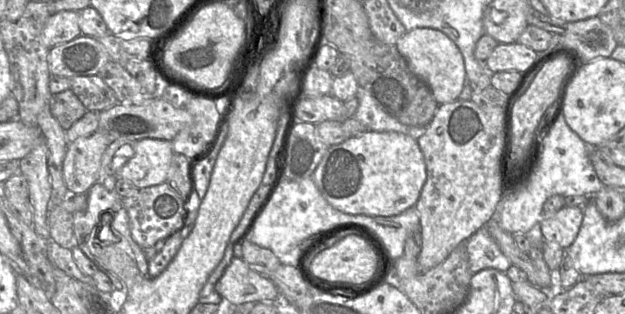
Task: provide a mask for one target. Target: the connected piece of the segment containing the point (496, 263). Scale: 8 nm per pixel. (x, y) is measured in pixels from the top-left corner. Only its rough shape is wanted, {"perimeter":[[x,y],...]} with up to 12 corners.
{"perimeter":[[486,227],[465,242],[473,274],[512,265]]}

